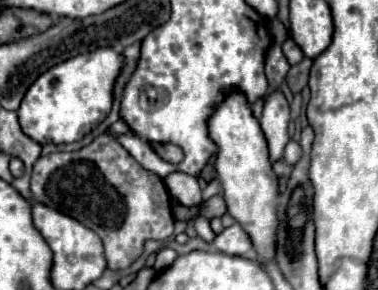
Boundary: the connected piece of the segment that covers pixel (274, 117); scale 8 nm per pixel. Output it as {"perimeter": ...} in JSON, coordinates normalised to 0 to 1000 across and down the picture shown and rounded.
{"perimeter":[[[743,307],[706,321],[706,334],[696,348],[696,403],[685,424],[690,424],[690,445],[712,493],[717,555],[743,548],[743,534],[749,534],[749,514],[765,486],[765,466],[759,466],[765,417],[770,417],[770,369],[765,369],[765,348],[754,341],[754,328],[743,321]]]}

